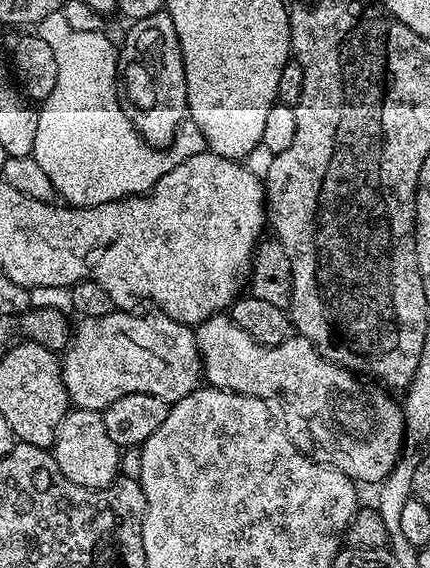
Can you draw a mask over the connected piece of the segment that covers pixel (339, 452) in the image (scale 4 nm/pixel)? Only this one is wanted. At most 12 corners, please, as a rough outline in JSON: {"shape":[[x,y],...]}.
{"shape":[[194,327],[208,387],[284,402],[356,483],[405,450],[404,407],[307,338]]}

